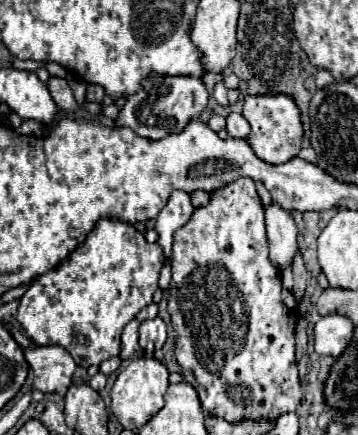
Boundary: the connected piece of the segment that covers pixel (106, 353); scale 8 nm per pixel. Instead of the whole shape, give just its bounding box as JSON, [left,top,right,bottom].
[16,218,164,366]

